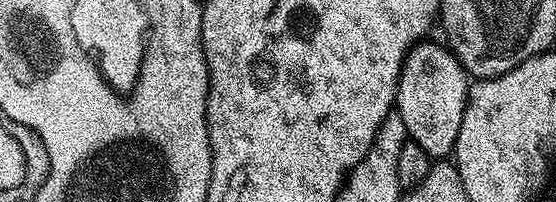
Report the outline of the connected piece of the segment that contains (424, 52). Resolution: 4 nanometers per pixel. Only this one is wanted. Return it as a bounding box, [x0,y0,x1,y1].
[395,39,469,159]

